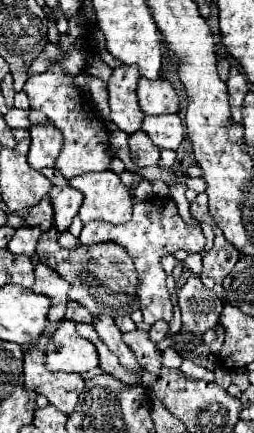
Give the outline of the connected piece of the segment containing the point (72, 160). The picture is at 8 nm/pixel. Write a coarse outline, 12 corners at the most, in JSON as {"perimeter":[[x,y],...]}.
{"perimeter":[[61,69],[23,91],[65,137],[55,167],[73,179],[111,165],[89,99]]}

